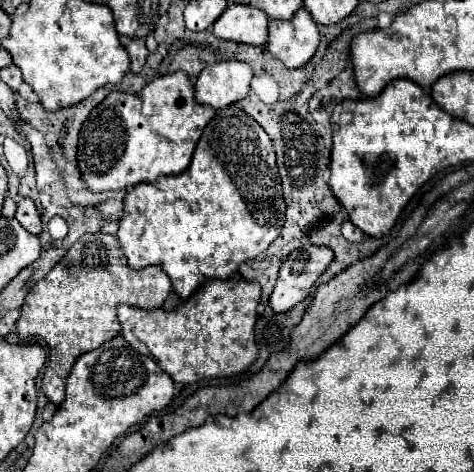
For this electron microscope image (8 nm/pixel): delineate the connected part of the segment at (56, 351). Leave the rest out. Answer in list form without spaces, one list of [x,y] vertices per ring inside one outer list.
[[[93,233],[93,235],[83,235],[75,245],[69,247],[65,257],[45,275],[45,279],[37,281],[33,289],[27,293],[25,303],[21,307],[21,317],[19,317],[19,327],[17,335],[19,337],[41,337],[47,341],[51,349],[51,361],[43,373],[41,379],[41,389],[47,395],[49,401],[53,403],[63,403],[65,399],[65,379],[75,363],[75,359],[91,349],[97,349],[101,343],[113,339],[119,335],[119,321],[115,315],[117,305],[133,305],[141,309],[157,309],[163,305],[171,291],[171,281],[163,273],[161,267],[145,267],[145,269],[129,269],[123,251],[117,243],[117,237],[107,235],[107,233]]]

